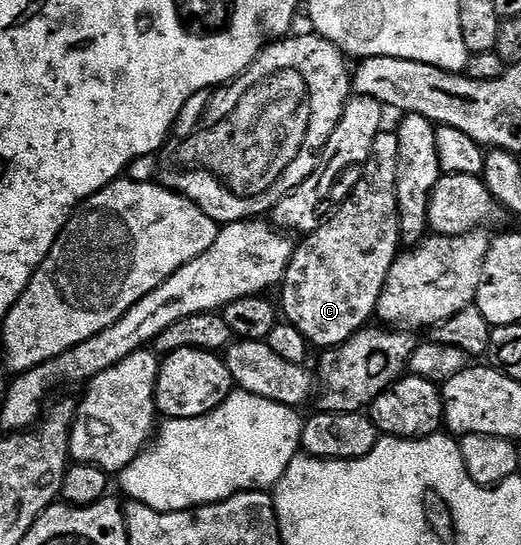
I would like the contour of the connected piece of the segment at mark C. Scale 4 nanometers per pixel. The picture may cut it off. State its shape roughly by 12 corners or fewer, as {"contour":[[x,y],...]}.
{"contour":[[397,131],[294,249],[280,312],[315,349],[378,311],[403,243]]}

